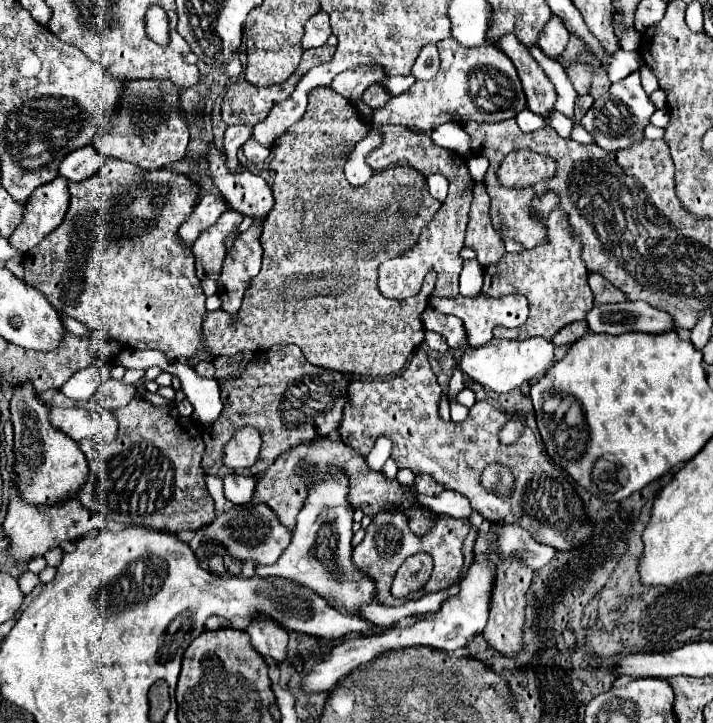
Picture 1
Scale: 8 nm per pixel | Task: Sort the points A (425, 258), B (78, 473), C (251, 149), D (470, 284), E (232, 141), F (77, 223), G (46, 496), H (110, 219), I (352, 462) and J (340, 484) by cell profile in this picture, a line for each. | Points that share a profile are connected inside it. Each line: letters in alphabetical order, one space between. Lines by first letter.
A
B G
C
D
E
F H
I
J

